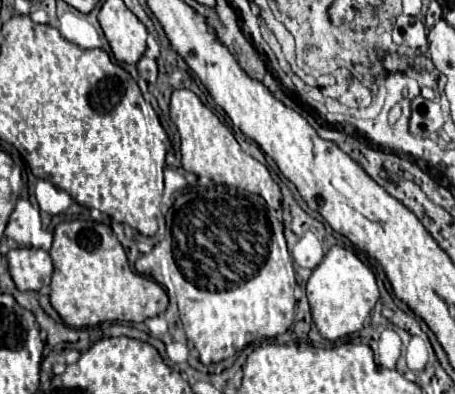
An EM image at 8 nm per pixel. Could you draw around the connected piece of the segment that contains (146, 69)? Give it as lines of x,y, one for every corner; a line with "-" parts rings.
142,56
140,62
137,63
138,80
137,83
145,100
149,101
153,106
156,104
155,98
149,92
149,83
155,82
158,76
158,65
156,60

